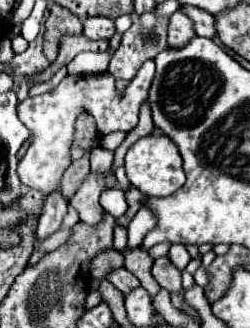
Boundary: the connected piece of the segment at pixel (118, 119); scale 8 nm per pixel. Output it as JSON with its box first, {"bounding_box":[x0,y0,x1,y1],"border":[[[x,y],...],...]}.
{"bounding_box":[18,60,155,194],"border":[[[147,60],[124,90],[124,96],[116,94],[114,78],[108,72],[90,76],[66,76],[54,90],[26,98],[18,104],[18,118],[30,128],[34,140],[28,152],[18,160],[18,178],[24,186],[48,194],[60,184],[62,172],[70,164],[70,142],[74,136],[74,120],[80,112],[90,112],[96,118],[98,134],[110,134],[116,130],[130,132],[138,124],[138,110],[148,98],[148,88],[155,76],[154,60]]]}

